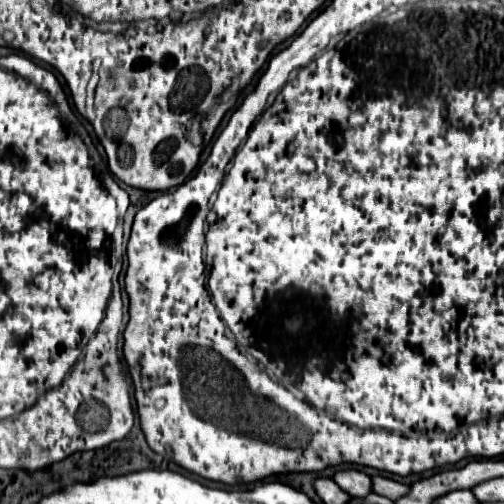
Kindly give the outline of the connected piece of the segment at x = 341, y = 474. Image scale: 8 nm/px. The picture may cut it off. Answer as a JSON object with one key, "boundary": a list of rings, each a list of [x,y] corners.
{"boundary":[[[346,469],[346,471],[338,471],[334,473],[334,483],[344,489],[348,495],[352,497],[362,497],[366,493],[370,493],[370,477],[358,469]]]}

